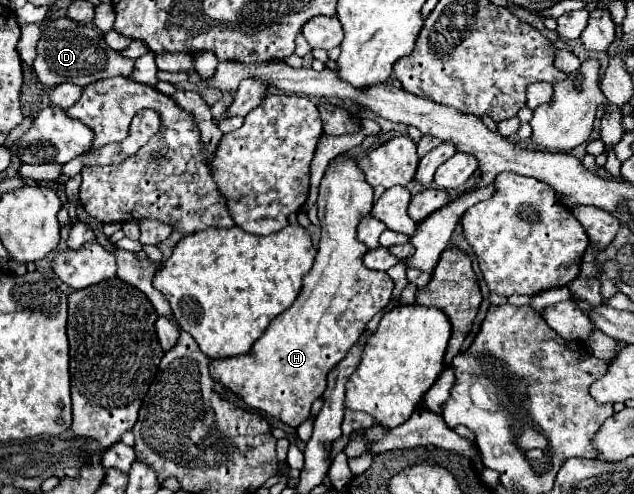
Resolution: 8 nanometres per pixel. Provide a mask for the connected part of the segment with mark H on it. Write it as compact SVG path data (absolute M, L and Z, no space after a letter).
M346 153L334 157L328 163L318 189L318 219L322 227L320 249L312 271L304 277L298 299L288 311L280 313L268 325L266 333L252 345L250 353L228 357L228 359L214 359L210 365L210 373L214 375L214 381L220 381L222 385L230 387L250 407L266 411L268 415L278 417L290 427L298 427L310 415L312 403L316 401L316 397L324 393L328 371L346 357L350 347L358 341L358 337L366 329L366 323L390 301L394 281L388 277L388 273L370 271L362 265L362 255L366 253L366 247L362 247L362 243L358 243L356 239L356 227L360 219L370 213L372 205L374 205L372 187L366 183L366 177L360 171L356 159L348 157Z

